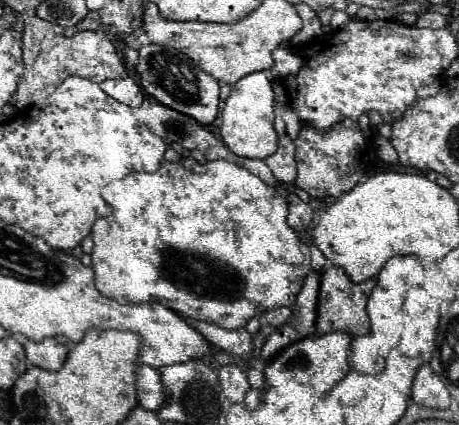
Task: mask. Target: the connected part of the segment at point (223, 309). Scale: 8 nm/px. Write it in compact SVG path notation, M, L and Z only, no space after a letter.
M165 160L155 172L133 172L127 178L123 178L121 184L117 182L105 188L103 198L113 206L113 214L107 218L95 220L95 224L91 226L91 238L95 244L93 254L91 254L93 258L91 268L95 272L95 286L99 288L99 292L103 292L103 296L113 298L117 302L123 302L123 304L125 302L161 302L167 308L183 316L197 318L197 320L209 320L225 328L237 328L237 326L245 326L251 318L259 316L261 312L269 308L293 306L295 296L303 288L303 280L307 280L307 276L311 276L313 272L311 258L309 258L309 246L303 244L299 236L285 222L285 214L287 214L285 194L281 194L277 186L265 184L255 174L247 172L245 168L233 162L225 162L225 160L213 160L213 162L203 162L203 164L197 162L197 170L189 170L181 162Z

